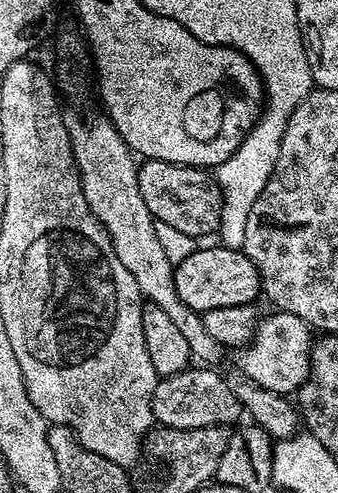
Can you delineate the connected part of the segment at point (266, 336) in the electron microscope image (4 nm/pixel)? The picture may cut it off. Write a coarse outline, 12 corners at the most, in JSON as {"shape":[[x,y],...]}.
{"shape":[[277,310],[240,351],[240,373],[292,395],[309,378],[311,328]]}

